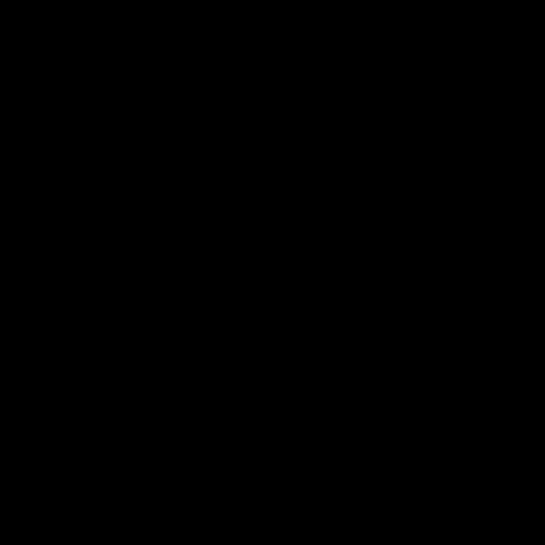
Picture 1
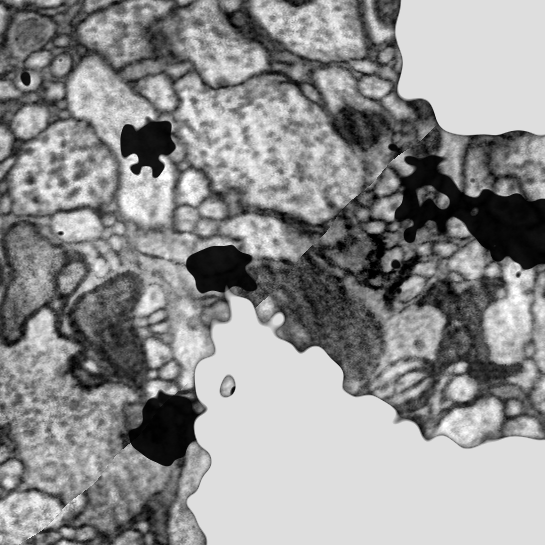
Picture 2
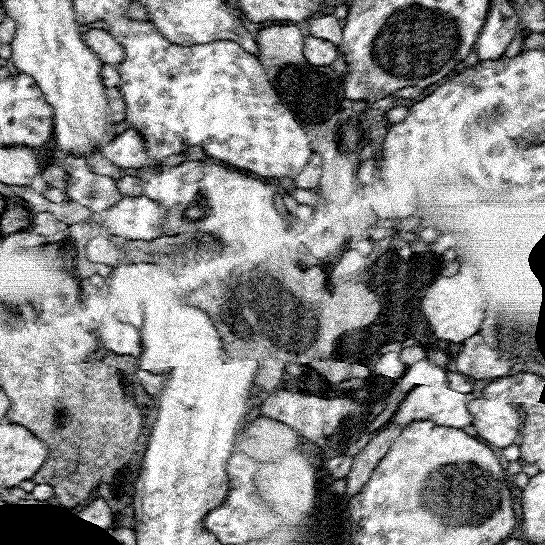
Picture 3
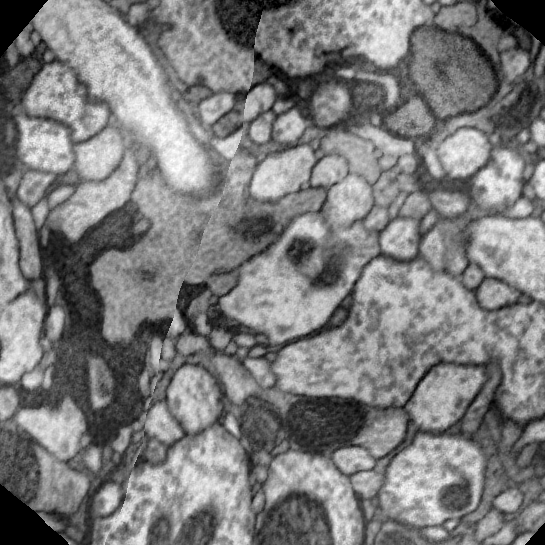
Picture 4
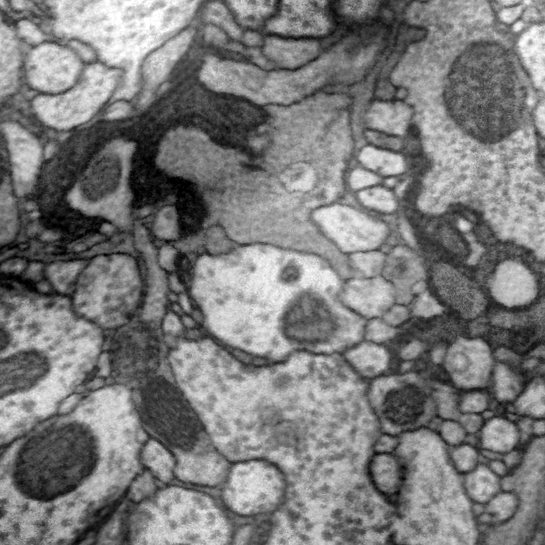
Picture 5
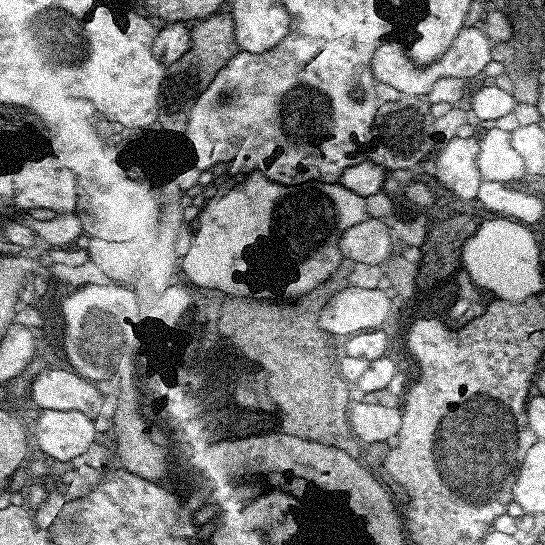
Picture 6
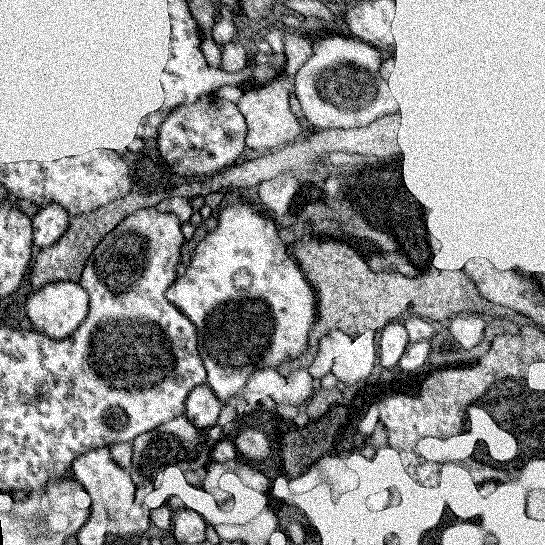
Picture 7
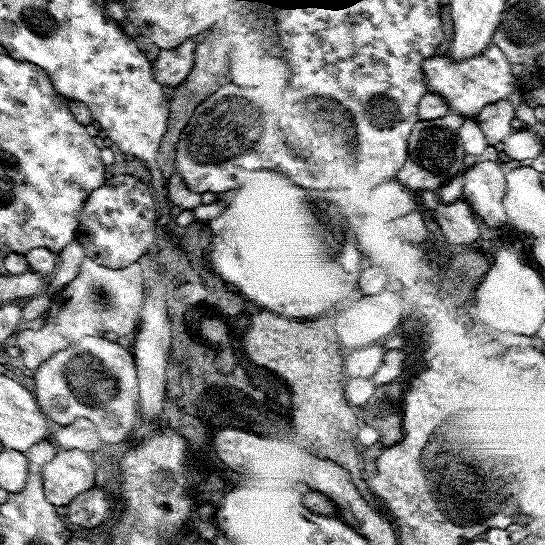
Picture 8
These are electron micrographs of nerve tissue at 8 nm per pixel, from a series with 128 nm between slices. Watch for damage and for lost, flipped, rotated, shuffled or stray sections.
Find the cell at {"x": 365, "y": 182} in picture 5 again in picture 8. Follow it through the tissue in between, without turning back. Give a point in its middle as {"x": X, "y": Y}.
{"x": 358, "y": 391}

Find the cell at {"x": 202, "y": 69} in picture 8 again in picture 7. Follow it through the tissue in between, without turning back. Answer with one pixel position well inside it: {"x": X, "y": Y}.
{"x": 65, "y": 260}

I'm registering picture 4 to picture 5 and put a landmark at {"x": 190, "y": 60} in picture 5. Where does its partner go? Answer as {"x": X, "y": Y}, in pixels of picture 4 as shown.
{"x": 48, "y": 227}

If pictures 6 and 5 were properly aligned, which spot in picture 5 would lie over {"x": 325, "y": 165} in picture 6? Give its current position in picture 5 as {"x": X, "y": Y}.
{"x": 335, "y": 372}

